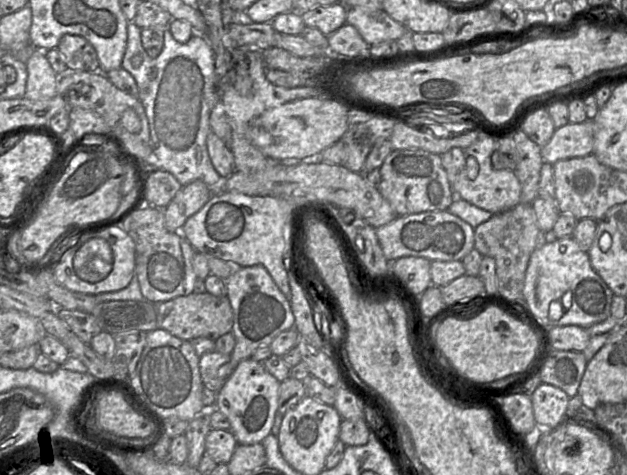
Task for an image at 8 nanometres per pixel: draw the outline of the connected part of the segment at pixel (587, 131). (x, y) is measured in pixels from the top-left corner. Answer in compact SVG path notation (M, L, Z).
M587 119L582 123L568 123L556 128L549 142L541 148L543 162L556 161L593 154L595 123Z

